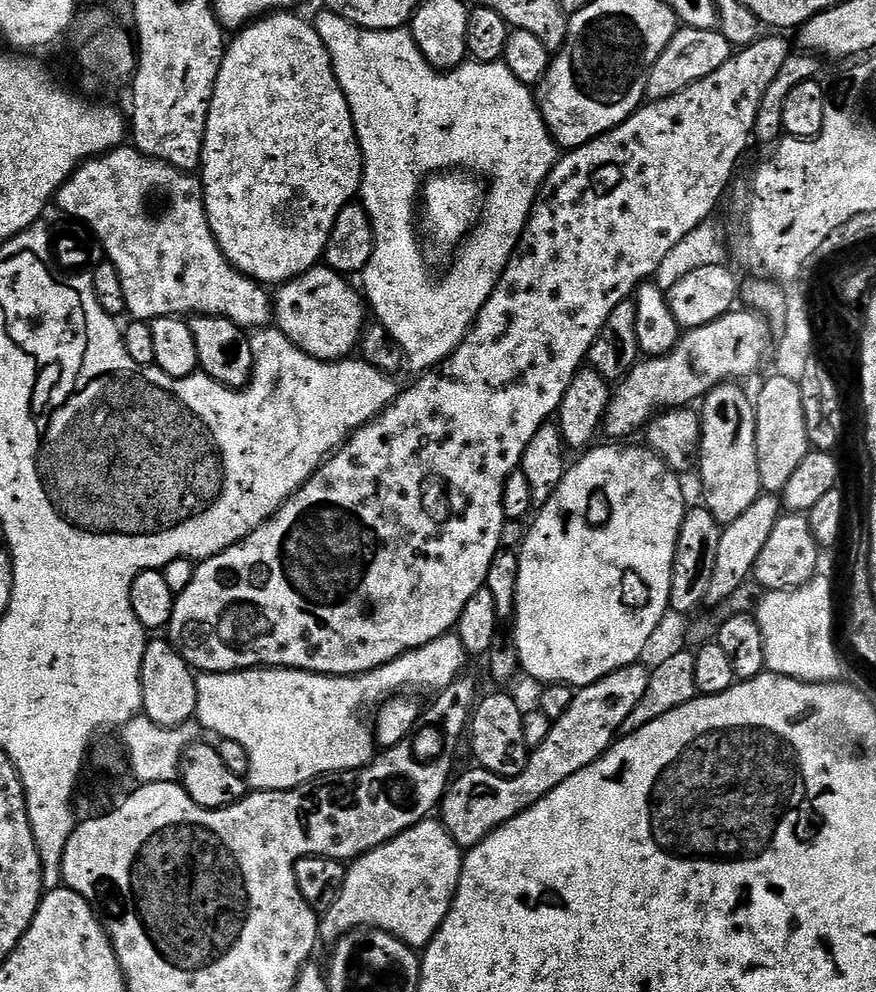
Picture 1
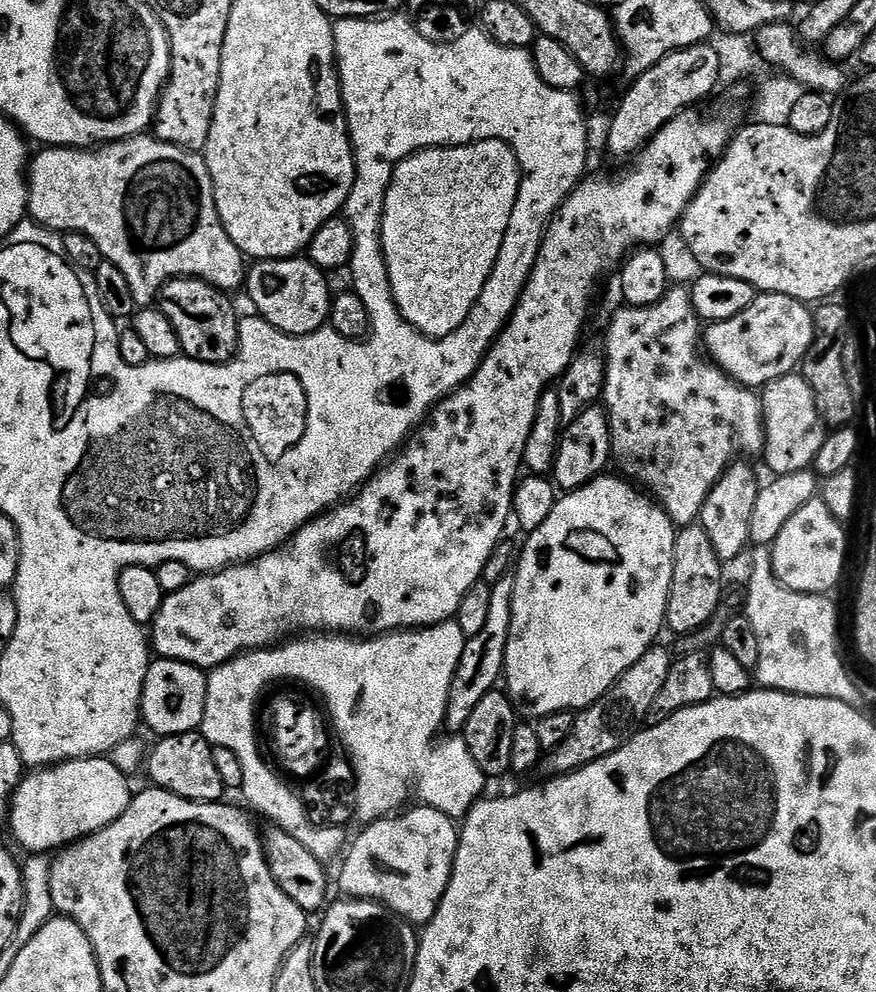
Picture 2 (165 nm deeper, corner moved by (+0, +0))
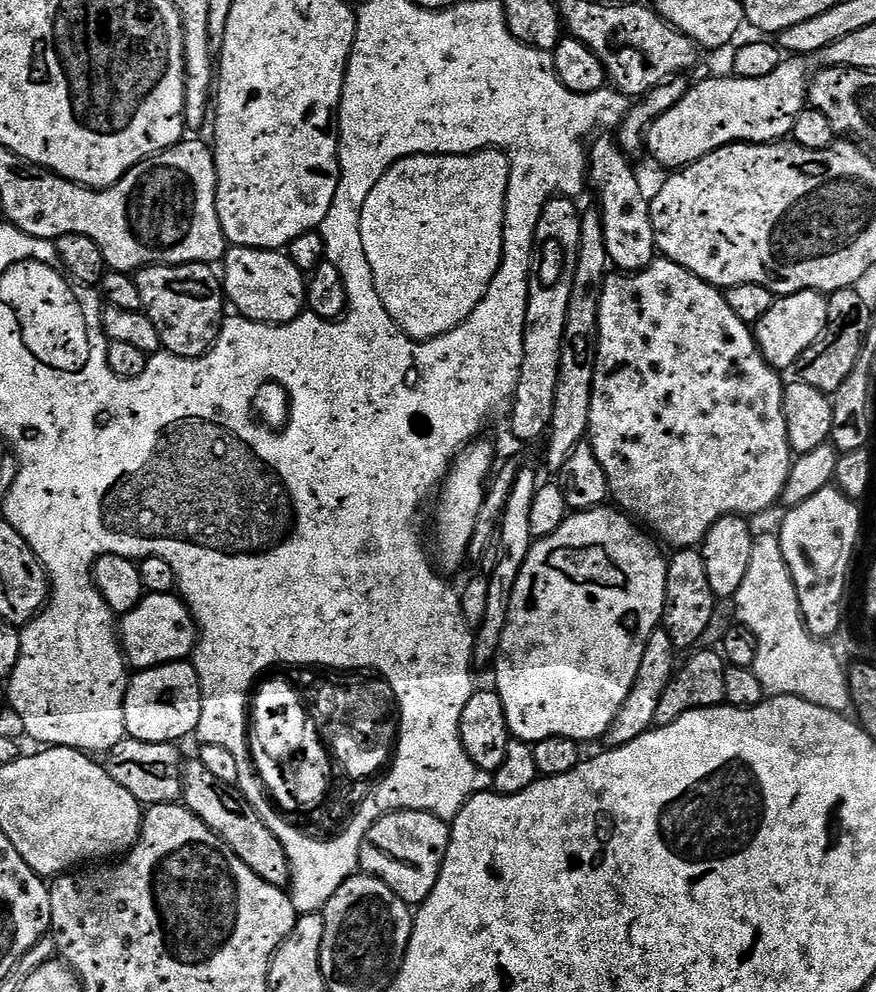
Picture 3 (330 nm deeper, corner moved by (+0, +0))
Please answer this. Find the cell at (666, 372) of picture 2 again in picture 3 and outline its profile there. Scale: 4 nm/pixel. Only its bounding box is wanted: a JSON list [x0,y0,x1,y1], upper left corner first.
[587,258,794,550]

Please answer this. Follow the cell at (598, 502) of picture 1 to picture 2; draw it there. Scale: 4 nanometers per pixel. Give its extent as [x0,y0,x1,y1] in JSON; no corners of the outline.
[503,474,678,718]

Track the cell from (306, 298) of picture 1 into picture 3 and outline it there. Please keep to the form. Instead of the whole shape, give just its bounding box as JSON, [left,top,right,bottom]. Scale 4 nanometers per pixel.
[222,247,308,324]

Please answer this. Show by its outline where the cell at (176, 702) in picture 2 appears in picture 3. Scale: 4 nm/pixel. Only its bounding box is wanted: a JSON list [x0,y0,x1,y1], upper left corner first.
[124,662,201,744]

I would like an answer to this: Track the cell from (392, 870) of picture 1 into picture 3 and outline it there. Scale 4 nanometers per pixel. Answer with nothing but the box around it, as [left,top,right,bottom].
[360,812,450,906]

